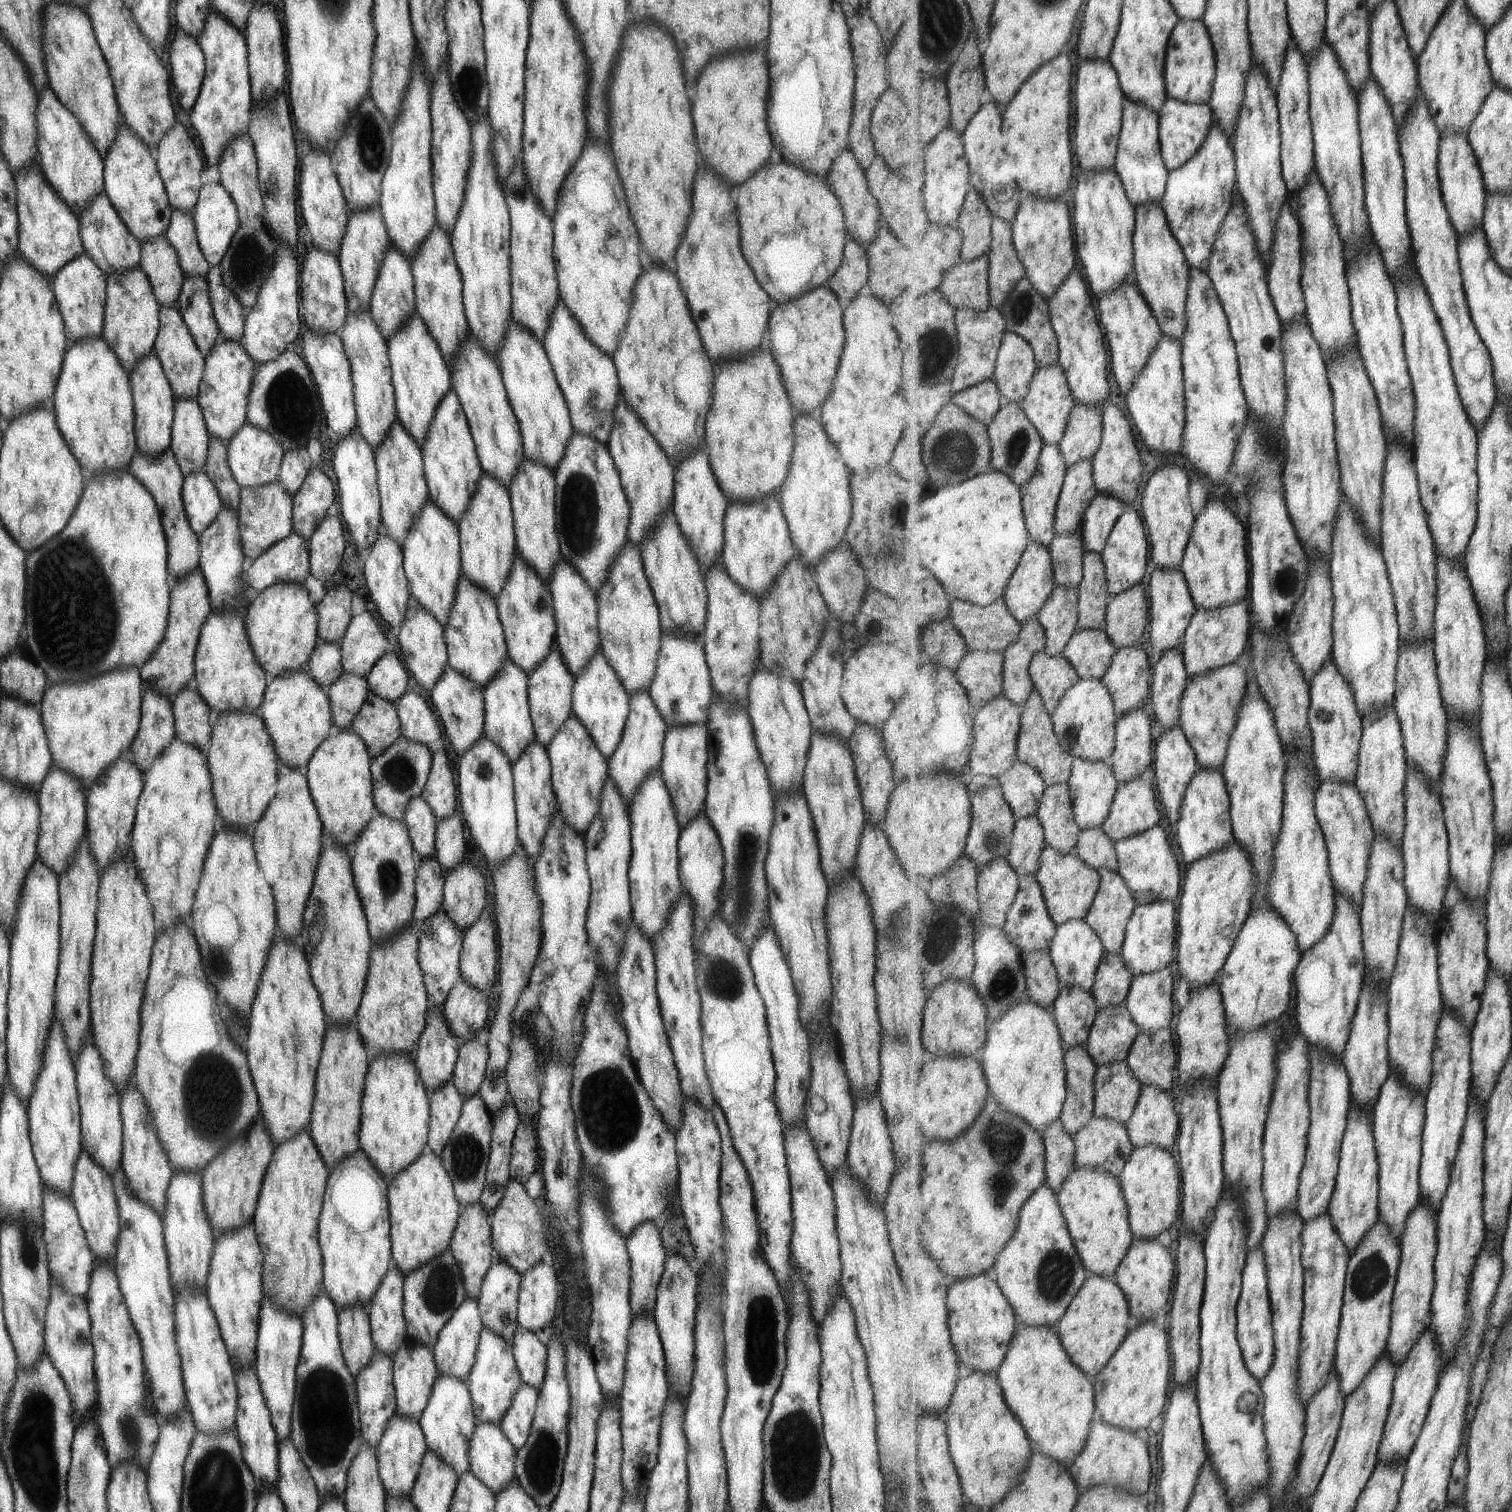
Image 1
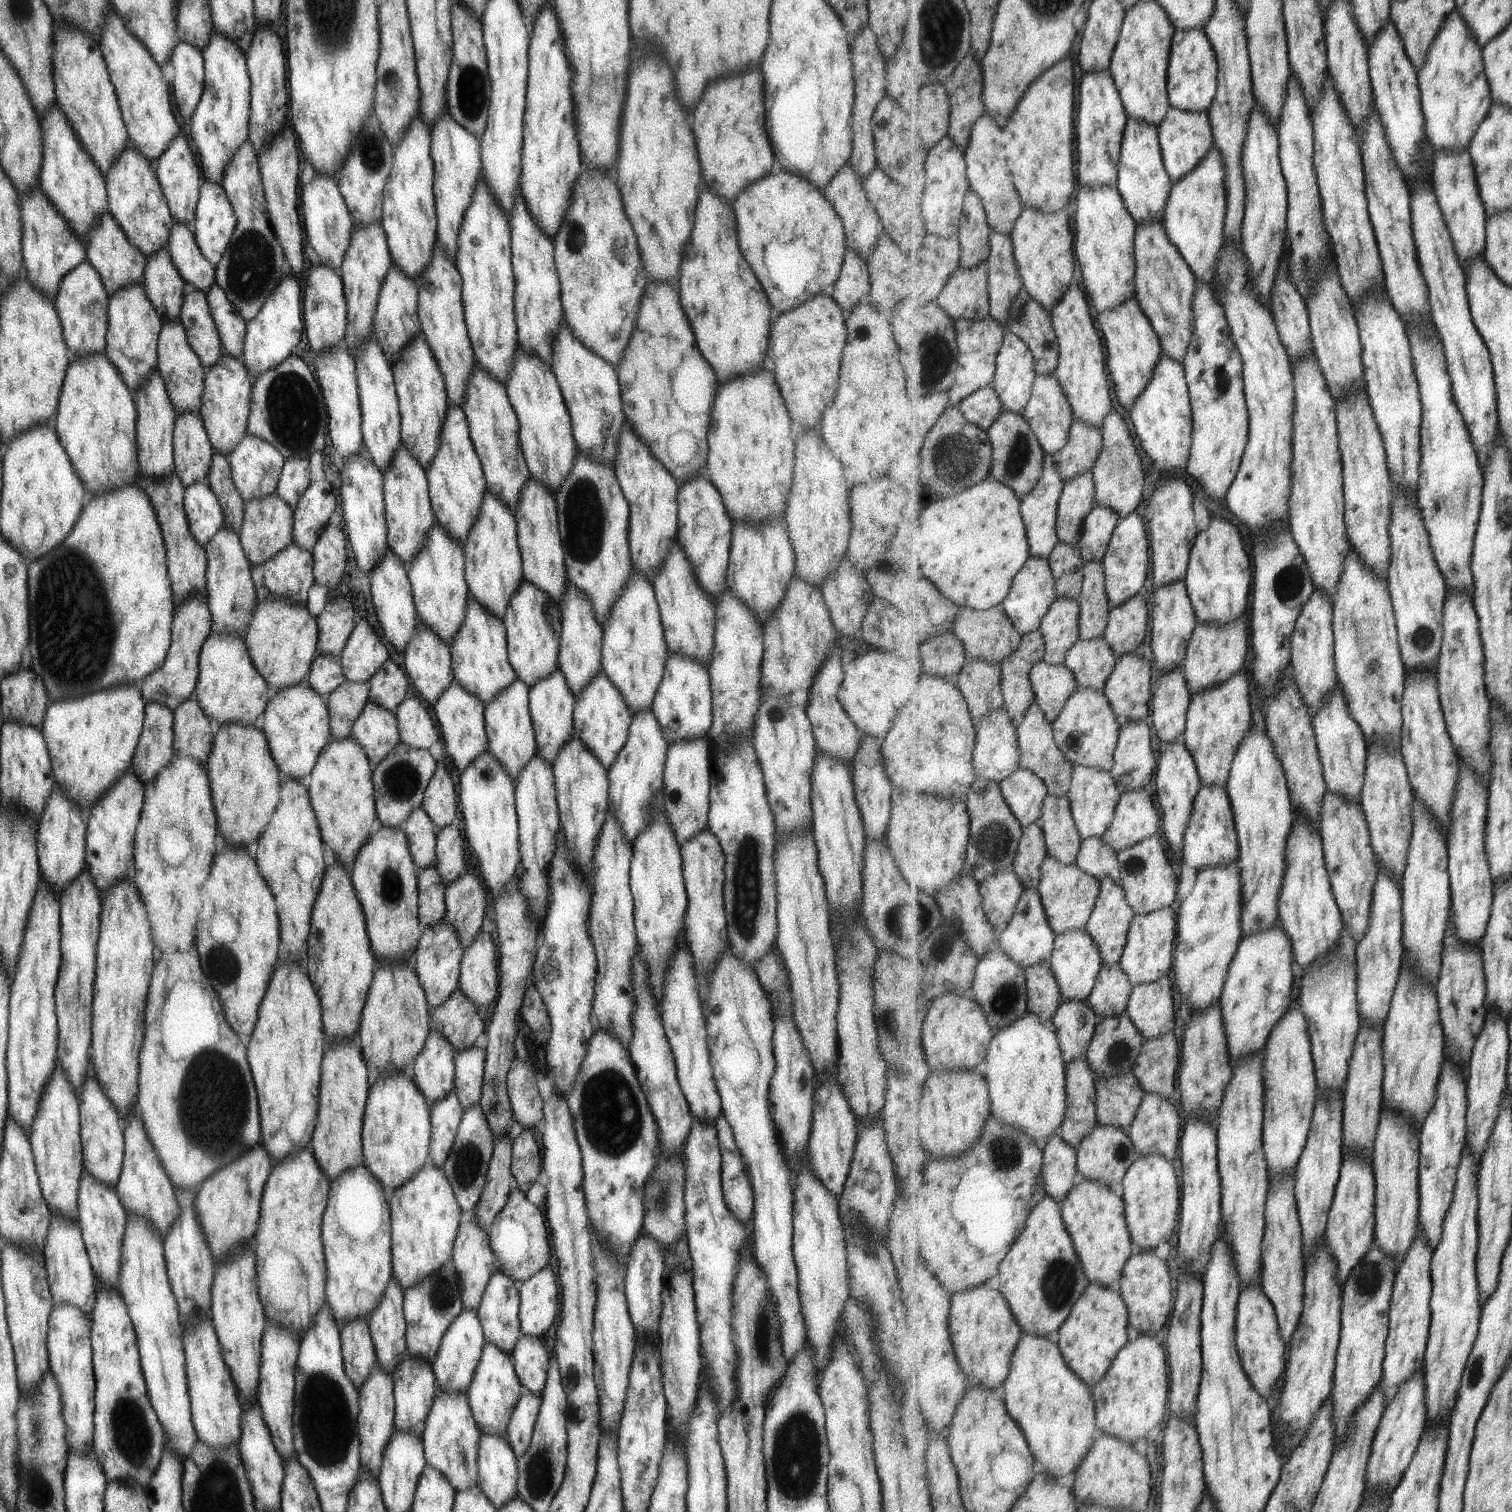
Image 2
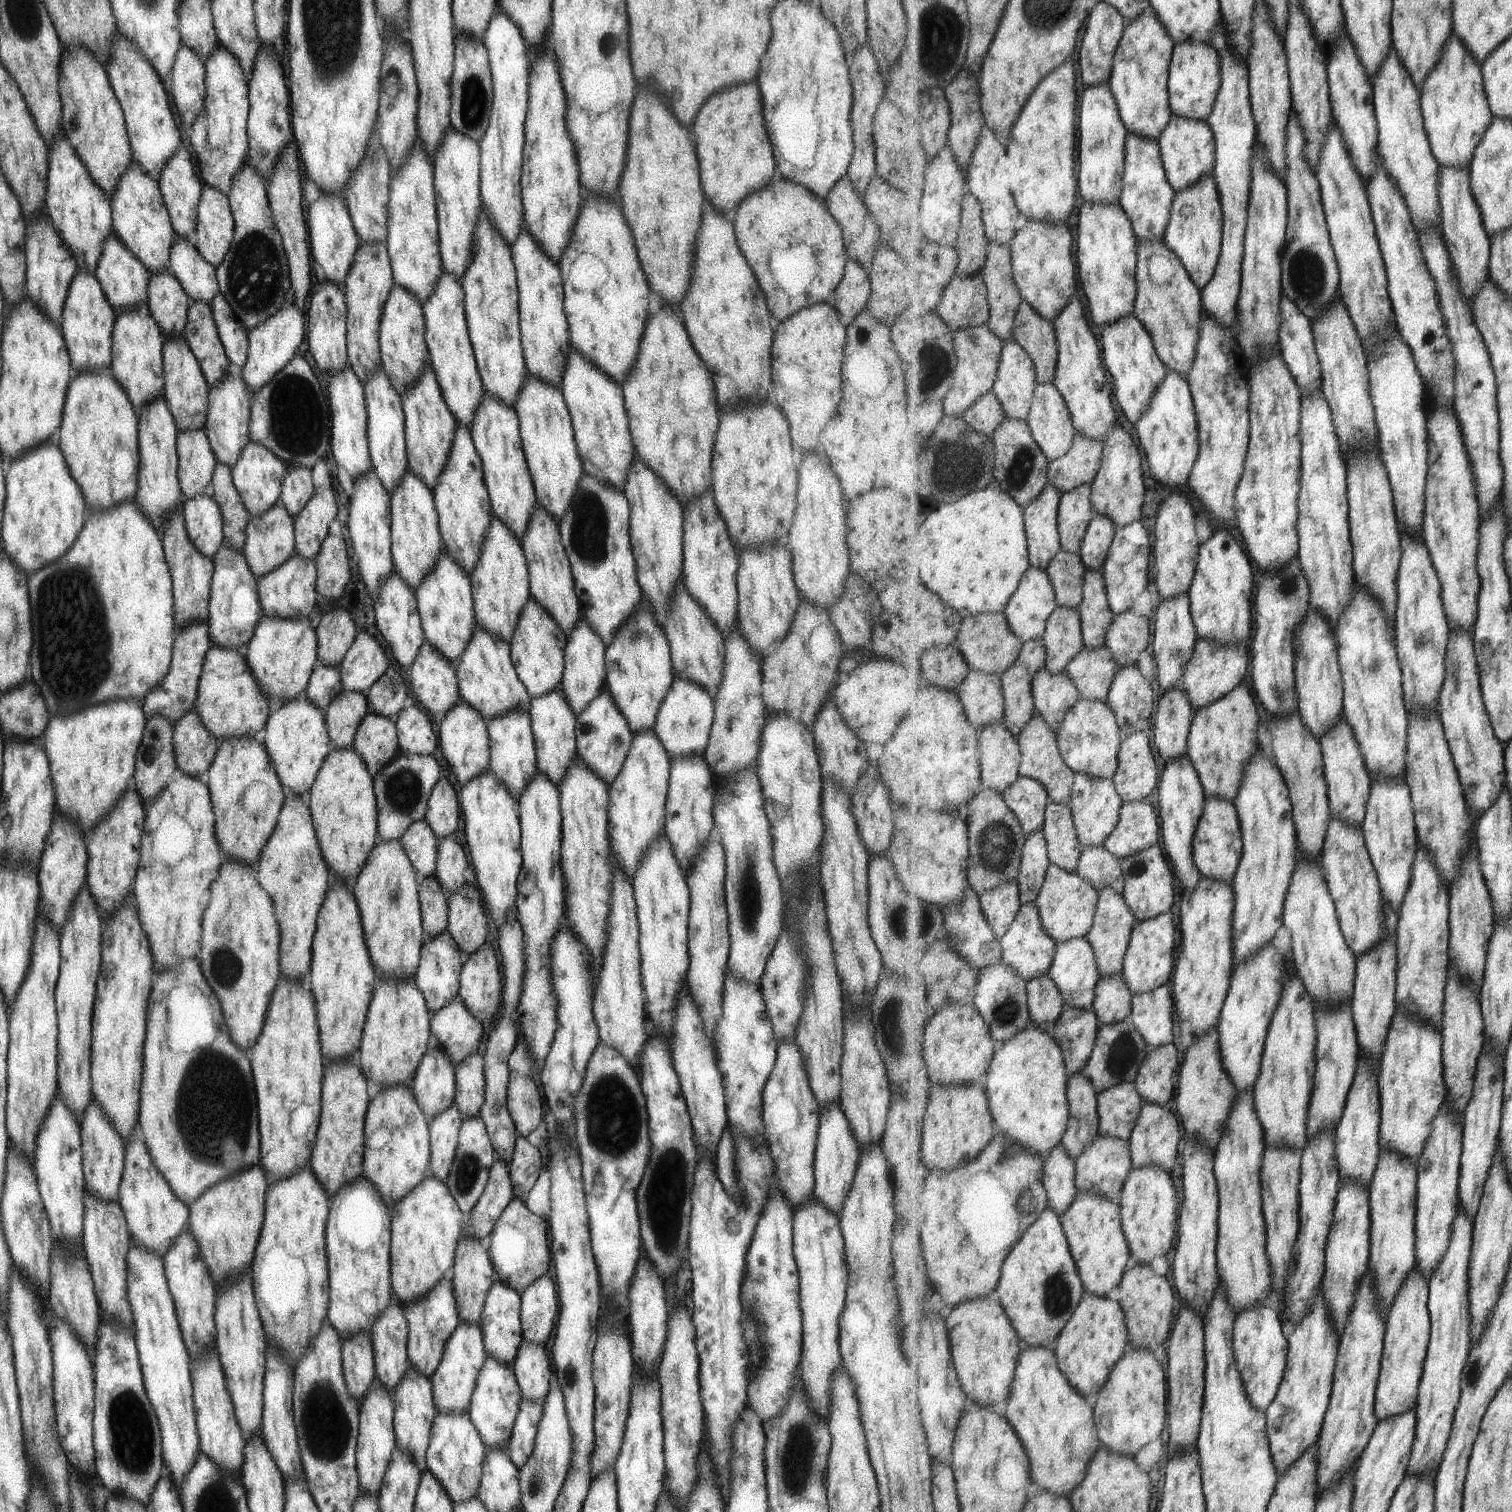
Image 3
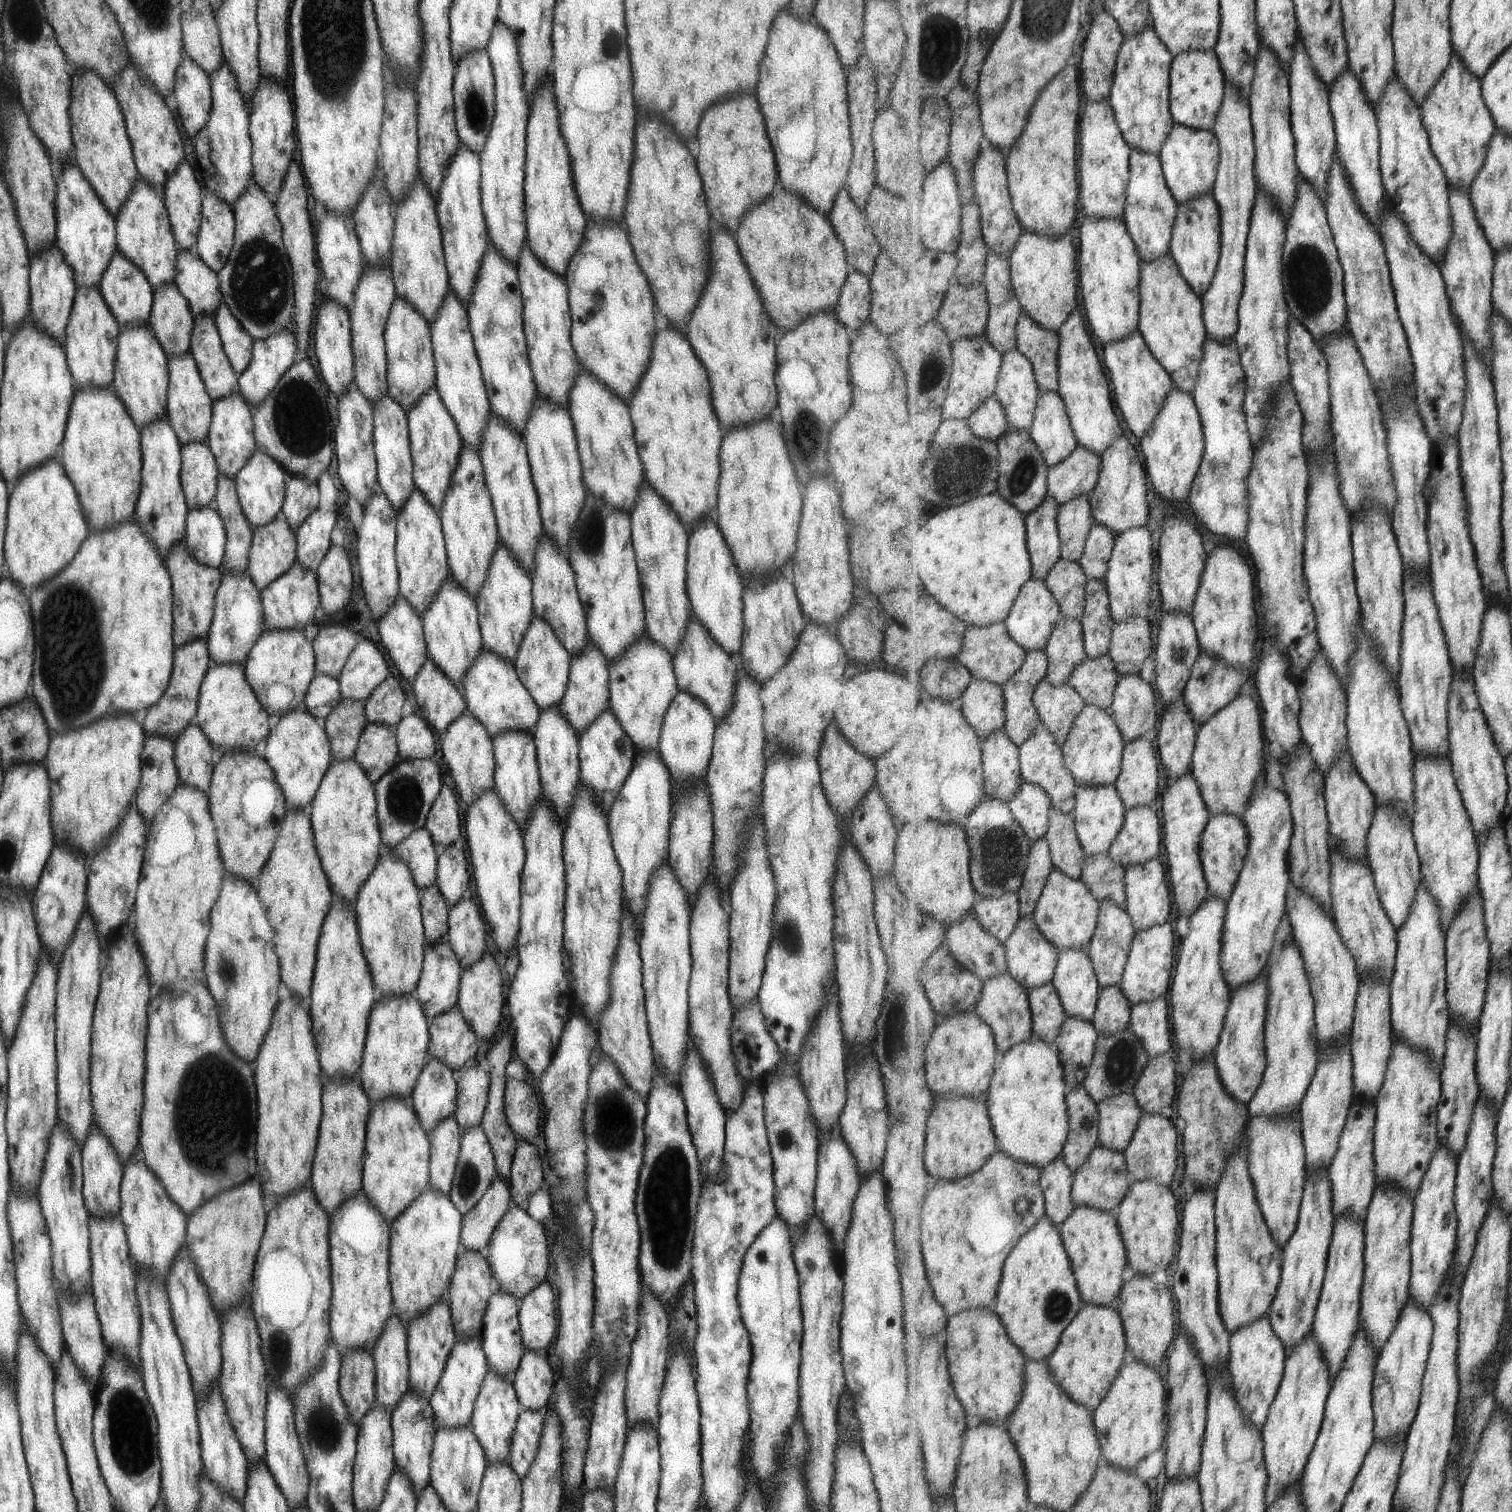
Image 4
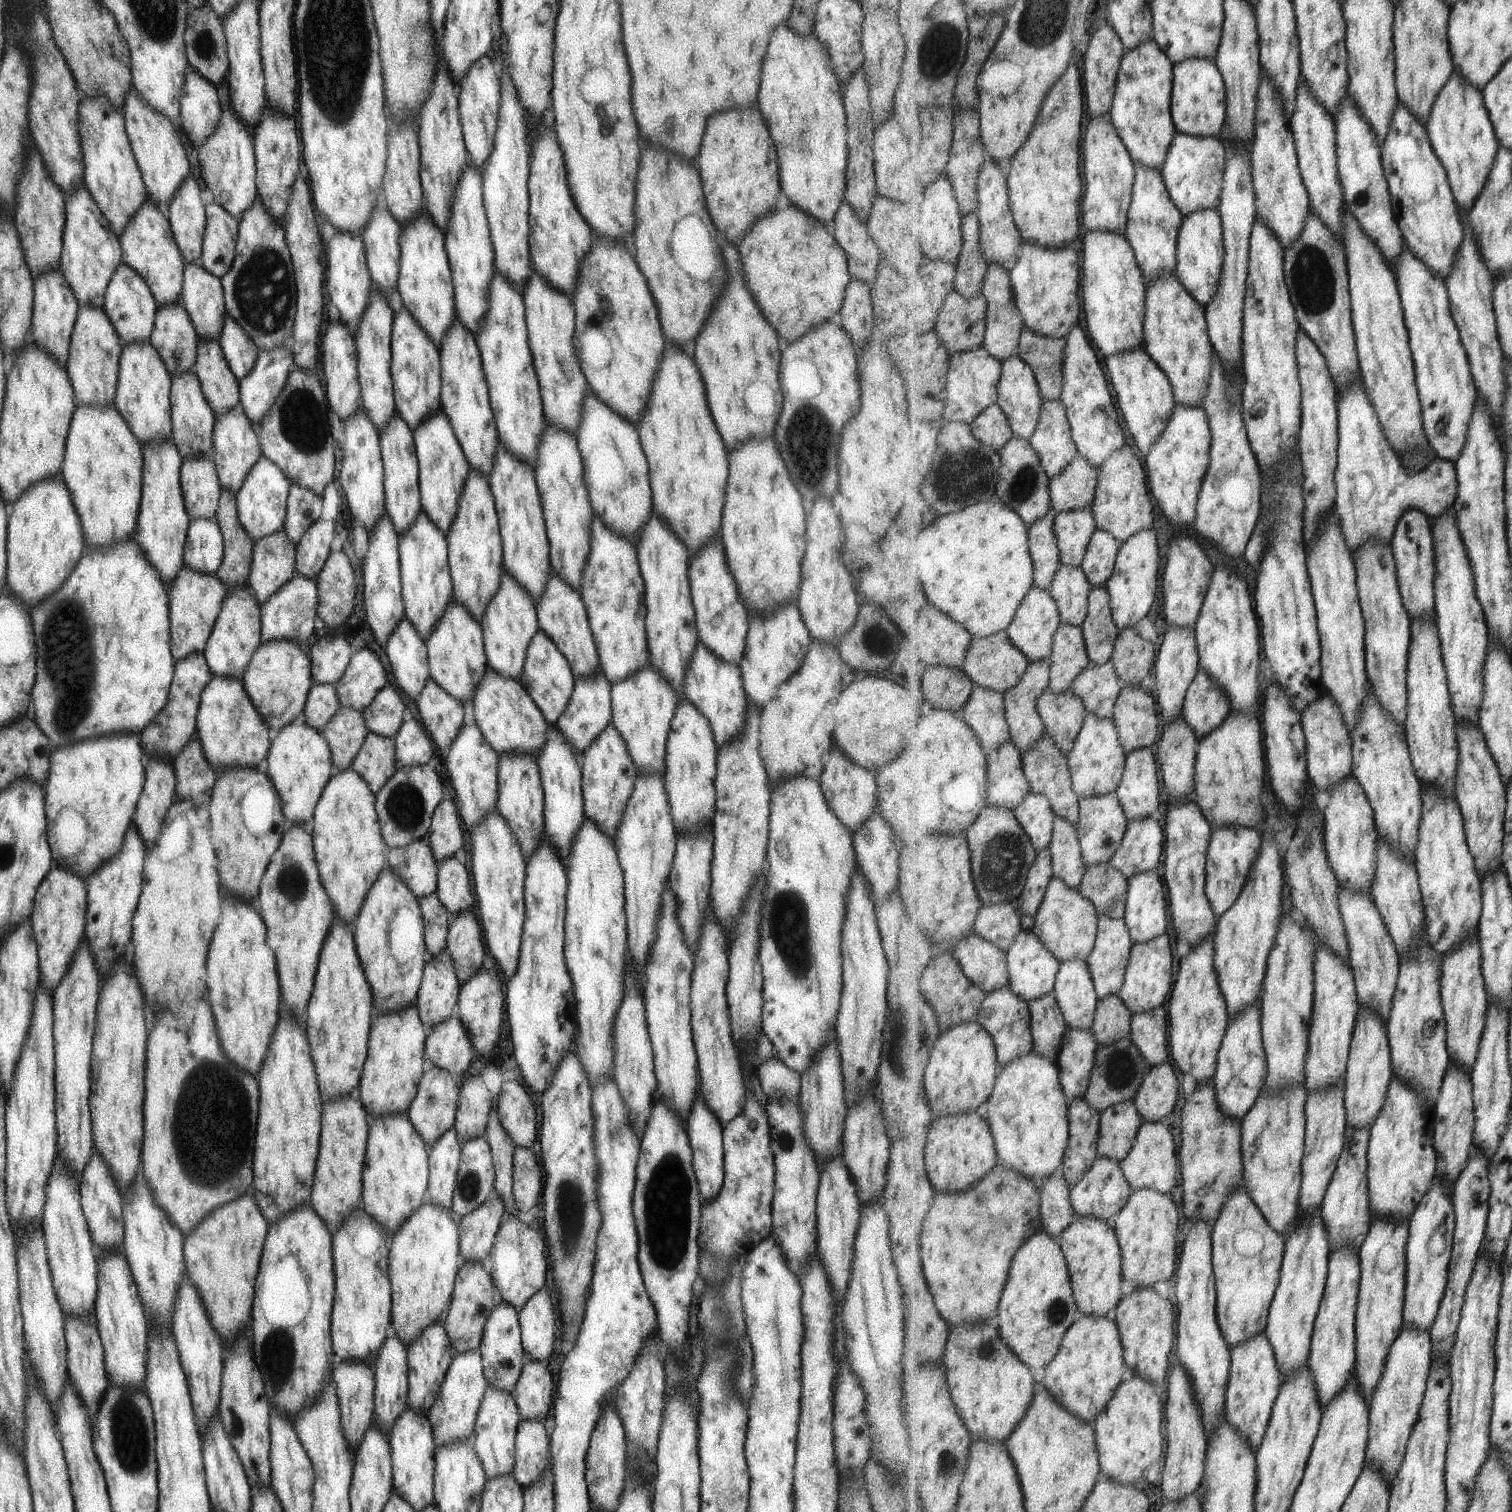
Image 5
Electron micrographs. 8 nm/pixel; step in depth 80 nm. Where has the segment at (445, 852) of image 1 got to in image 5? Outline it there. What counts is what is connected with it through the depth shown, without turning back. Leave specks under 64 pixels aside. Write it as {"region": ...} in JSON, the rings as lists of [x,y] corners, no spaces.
{"region":[[[455,857],[437,864],[436,879],[434,893],[451,917],[474,908],[475,902],[469,892],[469,874]]]}

